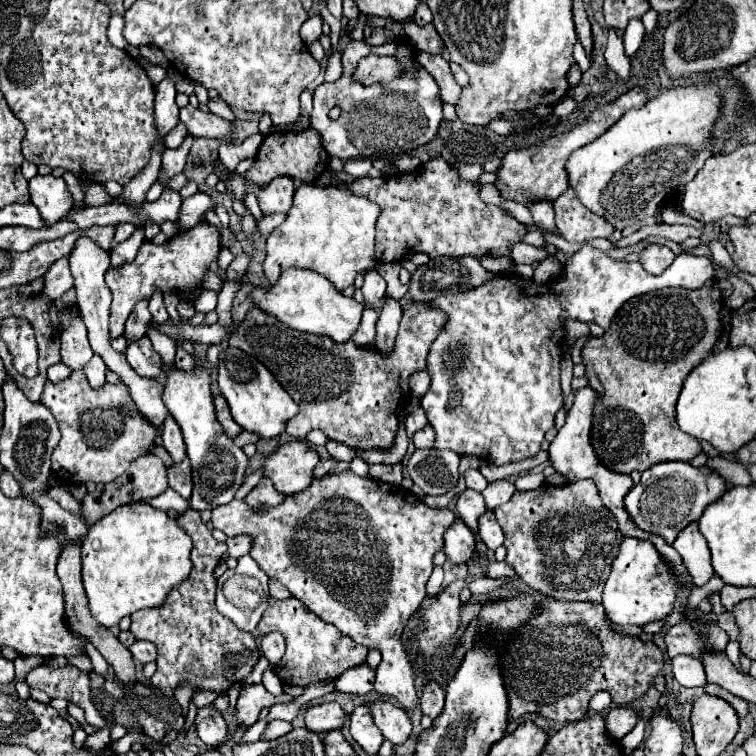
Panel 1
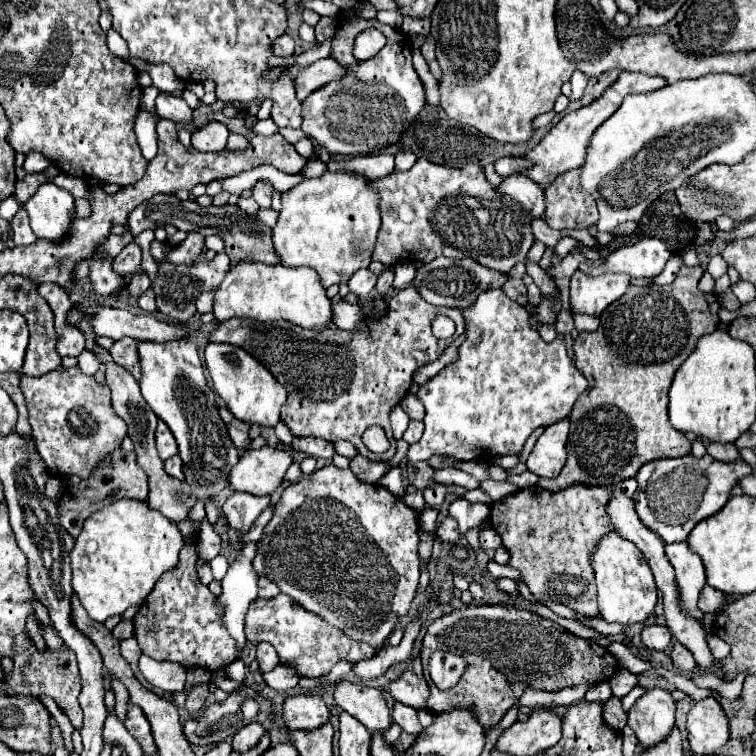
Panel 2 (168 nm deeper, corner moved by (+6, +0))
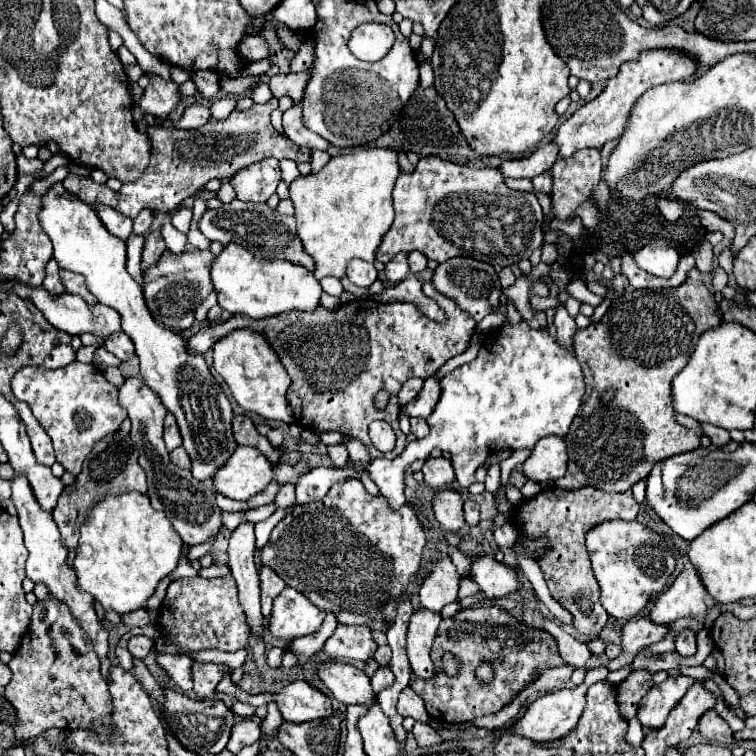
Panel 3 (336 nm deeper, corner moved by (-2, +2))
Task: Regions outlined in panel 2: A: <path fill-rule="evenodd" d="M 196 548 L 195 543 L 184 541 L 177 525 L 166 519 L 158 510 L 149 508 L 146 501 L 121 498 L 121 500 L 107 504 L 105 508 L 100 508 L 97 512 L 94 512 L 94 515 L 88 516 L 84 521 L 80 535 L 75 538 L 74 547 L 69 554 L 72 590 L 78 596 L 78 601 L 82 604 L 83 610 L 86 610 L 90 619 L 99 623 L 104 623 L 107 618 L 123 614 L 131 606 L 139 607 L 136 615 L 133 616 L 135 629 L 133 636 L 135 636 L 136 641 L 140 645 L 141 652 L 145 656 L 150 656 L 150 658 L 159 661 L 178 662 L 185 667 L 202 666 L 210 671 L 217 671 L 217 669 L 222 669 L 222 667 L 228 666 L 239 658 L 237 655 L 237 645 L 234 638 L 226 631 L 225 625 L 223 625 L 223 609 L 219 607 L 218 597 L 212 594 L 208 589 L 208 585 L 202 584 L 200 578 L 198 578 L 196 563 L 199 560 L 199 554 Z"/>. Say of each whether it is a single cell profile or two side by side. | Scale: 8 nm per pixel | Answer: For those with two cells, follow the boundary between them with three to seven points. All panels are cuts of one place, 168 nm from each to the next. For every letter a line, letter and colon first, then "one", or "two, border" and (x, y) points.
A: two, border (186, 542), (179, 550), (178, 562), (156, 581), (143, 602), (138, 606)

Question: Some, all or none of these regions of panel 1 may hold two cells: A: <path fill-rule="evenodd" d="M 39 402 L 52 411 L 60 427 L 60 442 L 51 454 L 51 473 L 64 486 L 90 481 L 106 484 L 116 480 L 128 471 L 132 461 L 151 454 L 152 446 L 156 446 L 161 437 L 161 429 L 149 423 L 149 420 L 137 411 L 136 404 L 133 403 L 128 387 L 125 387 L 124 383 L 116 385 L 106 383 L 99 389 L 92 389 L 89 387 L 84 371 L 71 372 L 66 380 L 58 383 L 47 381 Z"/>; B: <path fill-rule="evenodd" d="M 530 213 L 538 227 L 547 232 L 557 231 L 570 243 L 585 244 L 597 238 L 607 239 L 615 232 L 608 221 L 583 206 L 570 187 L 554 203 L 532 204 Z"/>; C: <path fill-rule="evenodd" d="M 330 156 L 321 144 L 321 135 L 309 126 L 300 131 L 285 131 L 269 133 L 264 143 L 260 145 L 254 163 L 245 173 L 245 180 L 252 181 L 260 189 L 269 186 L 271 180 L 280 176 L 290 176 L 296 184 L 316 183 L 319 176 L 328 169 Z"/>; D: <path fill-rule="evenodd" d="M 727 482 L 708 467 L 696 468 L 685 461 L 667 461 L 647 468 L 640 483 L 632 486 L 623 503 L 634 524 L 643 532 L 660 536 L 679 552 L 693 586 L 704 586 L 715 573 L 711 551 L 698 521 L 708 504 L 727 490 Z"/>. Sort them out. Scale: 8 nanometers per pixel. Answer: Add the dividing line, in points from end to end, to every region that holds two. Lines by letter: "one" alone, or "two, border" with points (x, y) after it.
A: one
B: two, border (553, 203), (552, 207), (557, 230)
C: one
D: two, border (697, 521), (690, 522), (671, 544)

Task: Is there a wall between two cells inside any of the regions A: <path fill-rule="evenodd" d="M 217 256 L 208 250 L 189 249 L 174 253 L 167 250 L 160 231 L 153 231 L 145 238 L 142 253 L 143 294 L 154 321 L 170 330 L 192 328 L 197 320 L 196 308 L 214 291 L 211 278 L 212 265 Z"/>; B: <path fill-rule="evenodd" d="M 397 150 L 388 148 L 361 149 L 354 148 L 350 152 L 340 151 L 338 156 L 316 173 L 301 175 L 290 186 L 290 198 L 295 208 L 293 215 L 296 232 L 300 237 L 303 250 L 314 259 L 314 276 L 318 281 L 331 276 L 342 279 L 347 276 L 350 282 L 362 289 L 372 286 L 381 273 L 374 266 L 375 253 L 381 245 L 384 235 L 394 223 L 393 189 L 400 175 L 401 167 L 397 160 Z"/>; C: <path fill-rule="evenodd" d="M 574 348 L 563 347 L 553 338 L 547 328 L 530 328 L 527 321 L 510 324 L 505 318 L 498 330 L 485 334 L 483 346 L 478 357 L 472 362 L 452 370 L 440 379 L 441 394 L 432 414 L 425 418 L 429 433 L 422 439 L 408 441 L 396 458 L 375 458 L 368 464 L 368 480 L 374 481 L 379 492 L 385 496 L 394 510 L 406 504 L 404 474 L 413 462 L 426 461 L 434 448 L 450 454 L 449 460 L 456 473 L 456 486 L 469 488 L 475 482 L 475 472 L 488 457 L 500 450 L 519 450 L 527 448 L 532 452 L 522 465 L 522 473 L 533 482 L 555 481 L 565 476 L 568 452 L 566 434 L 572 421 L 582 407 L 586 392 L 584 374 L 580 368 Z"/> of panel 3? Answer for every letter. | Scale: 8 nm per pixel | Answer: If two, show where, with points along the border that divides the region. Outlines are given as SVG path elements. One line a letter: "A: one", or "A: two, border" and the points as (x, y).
A: two, border (166, 248), (153, 266), (143, 271)
B: two, border (372, 263), (355, 257), (346, 266), (345, 273), (347, 275)
C: two, border (564, 437), (555, 434), (546, 435), (533, 446), (531, 451)

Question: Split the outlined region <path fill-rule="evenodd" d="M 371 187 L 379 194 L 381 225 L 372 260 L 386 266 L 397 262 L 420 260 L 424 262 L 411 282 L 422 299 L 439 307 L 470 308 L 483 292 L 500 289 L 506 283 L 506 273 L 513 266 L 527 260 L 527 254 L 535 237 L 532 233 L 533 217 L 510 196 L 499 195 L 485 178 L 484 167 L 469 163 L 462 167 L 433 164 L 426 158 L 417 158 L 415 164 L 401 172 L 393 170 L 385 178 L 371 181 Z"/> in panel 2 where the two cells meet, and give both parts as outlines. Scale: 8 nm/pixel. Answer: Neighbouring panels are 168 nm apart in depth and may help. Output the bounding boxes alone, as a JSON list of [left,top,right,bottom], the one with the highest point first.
[[371,157,534,273],[411,257,506,311]]

